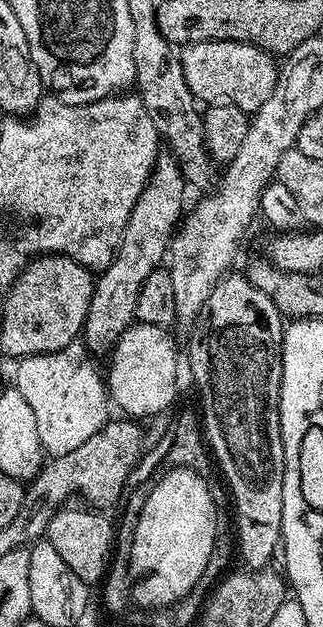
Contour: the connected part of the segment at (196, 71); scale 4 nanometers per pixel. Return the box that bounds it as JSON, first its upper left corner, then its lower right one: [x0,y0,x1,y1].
[180,38,279,108]

